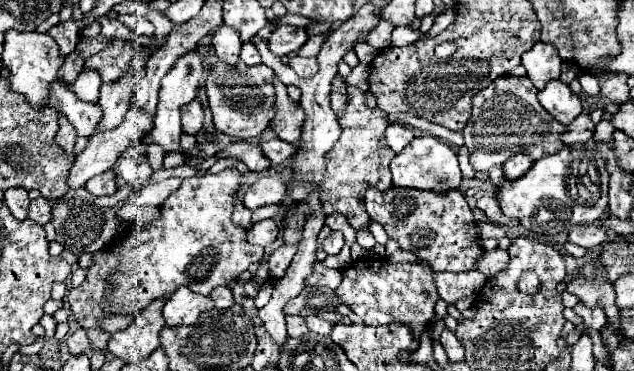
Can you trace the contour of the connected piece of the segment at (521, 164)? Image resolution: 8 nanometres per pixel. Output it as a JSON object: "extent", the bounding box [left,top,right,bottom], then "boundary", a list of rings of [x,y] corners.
{"extent":[504,155,532,181],"boundary":[[[516,155],[516,157],[510,157],[510,161],[506,161],[504,175],[506,175],[508,181],[516,181],[522,175],[526,175],[526,169],[530,169],[530,167],[532,167],[532,161],[528,157]]]}

